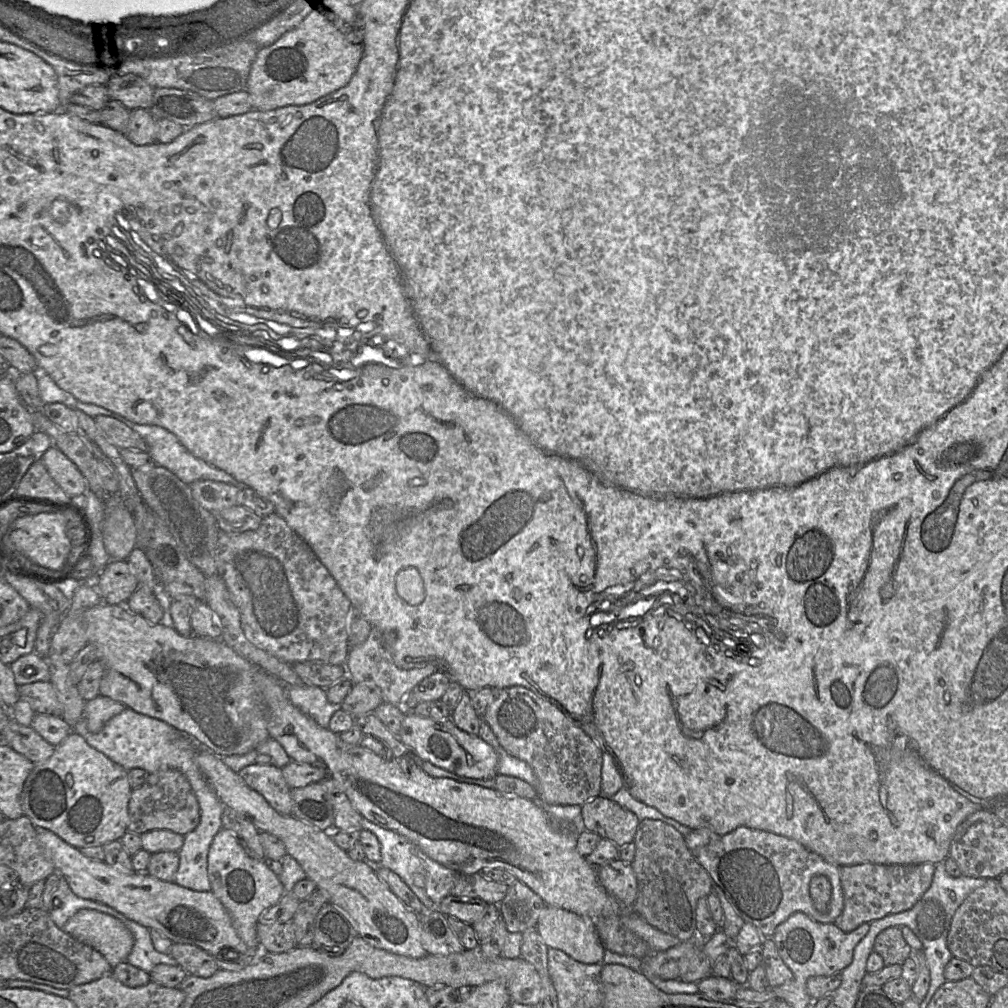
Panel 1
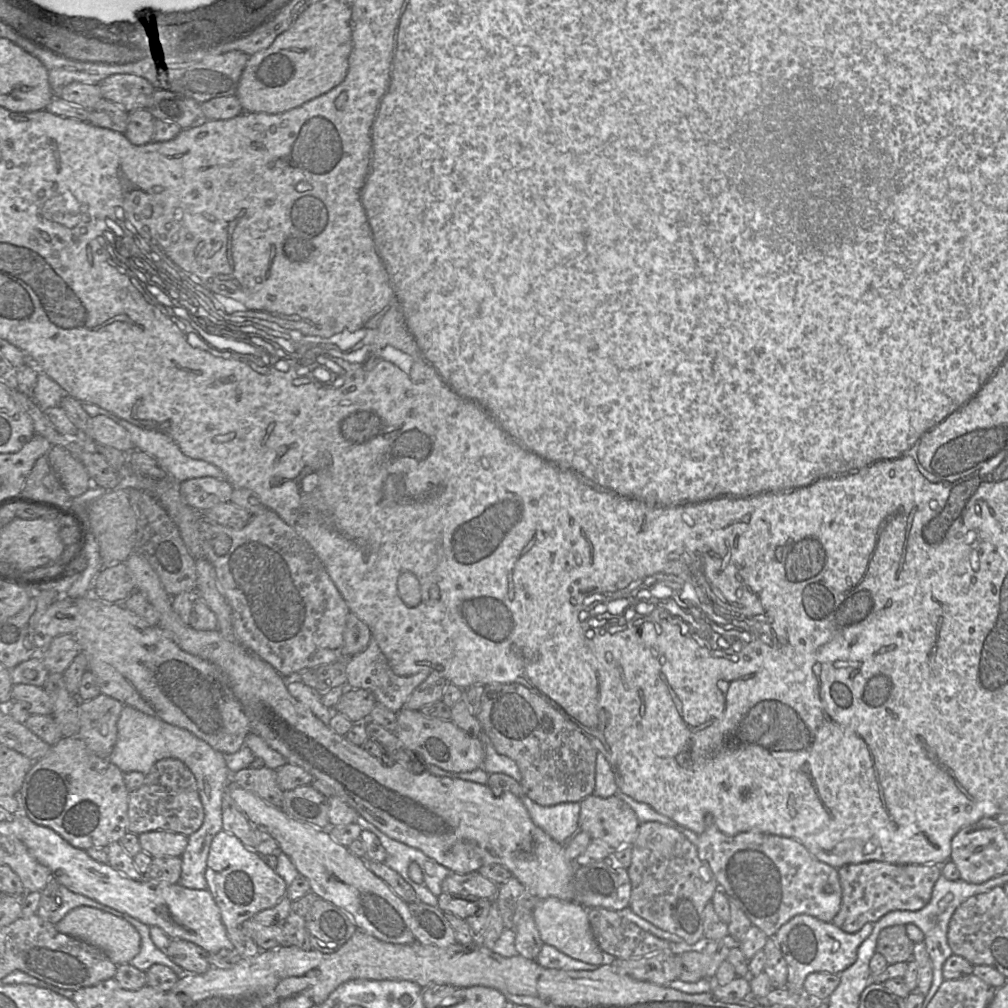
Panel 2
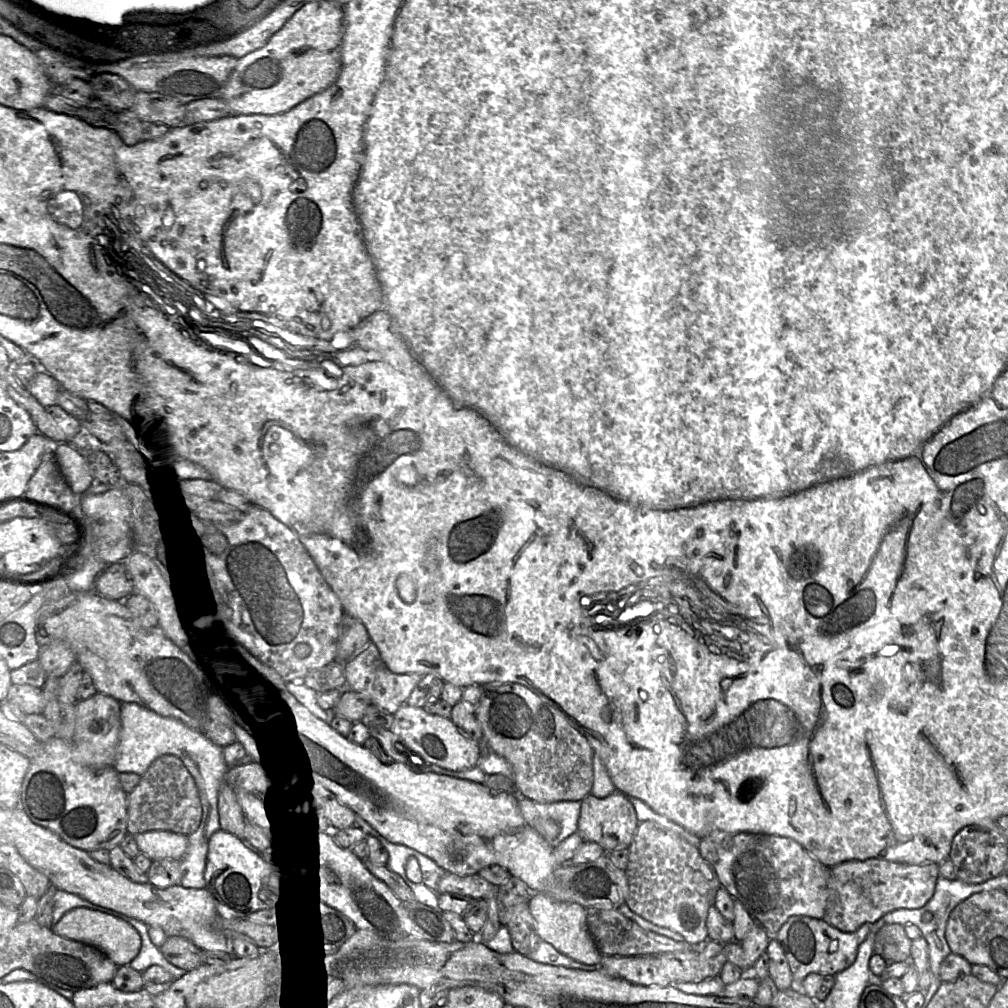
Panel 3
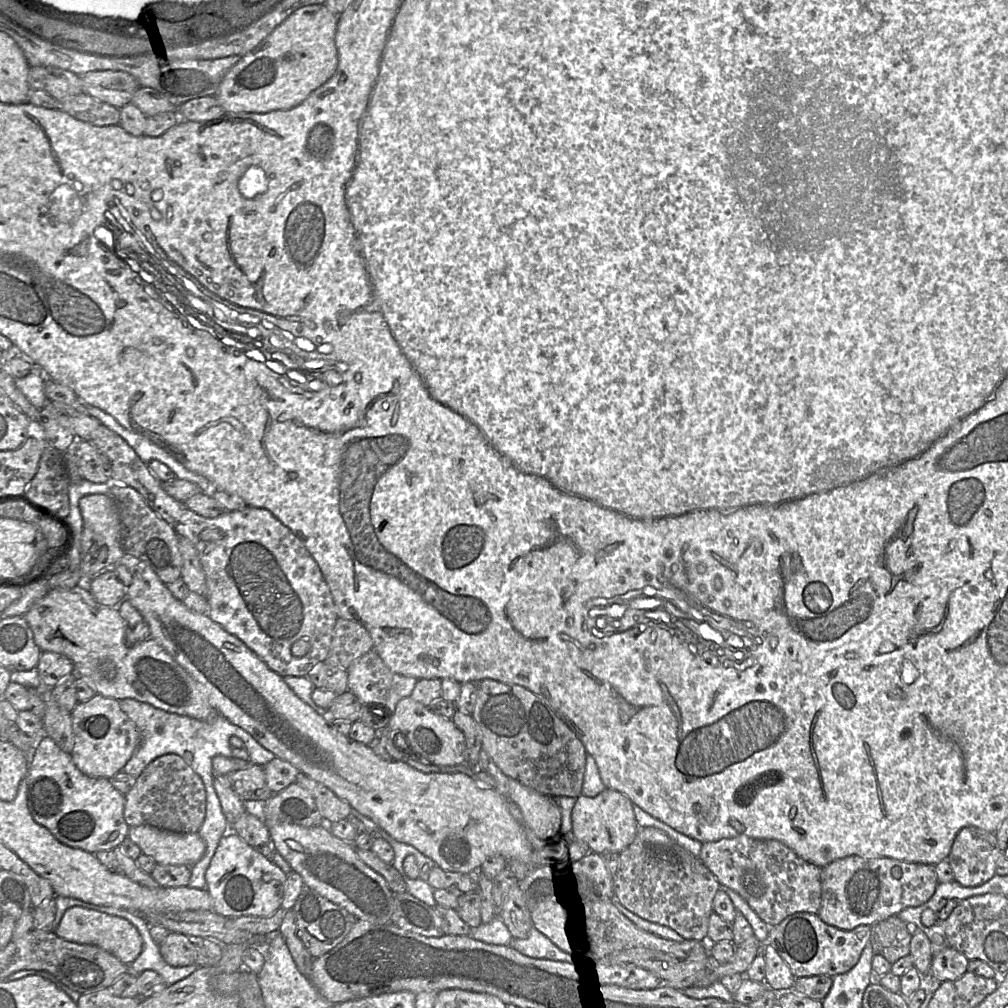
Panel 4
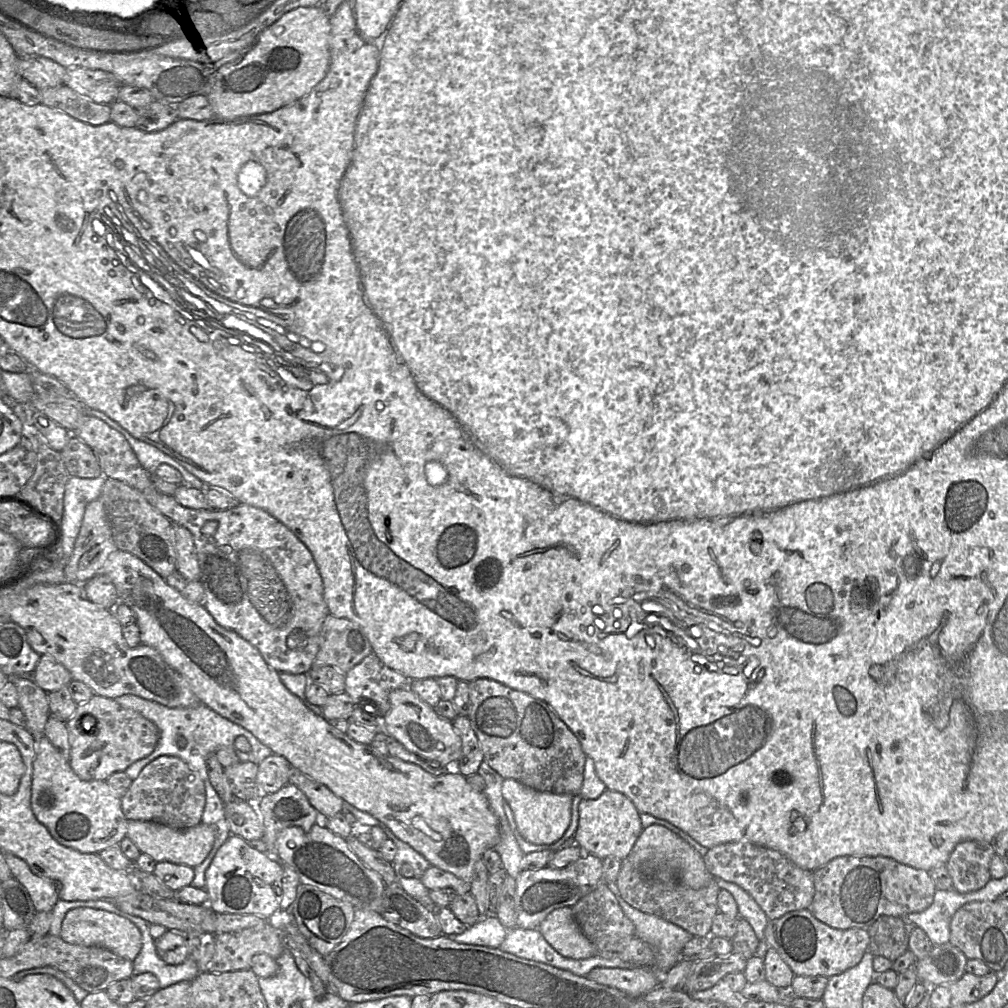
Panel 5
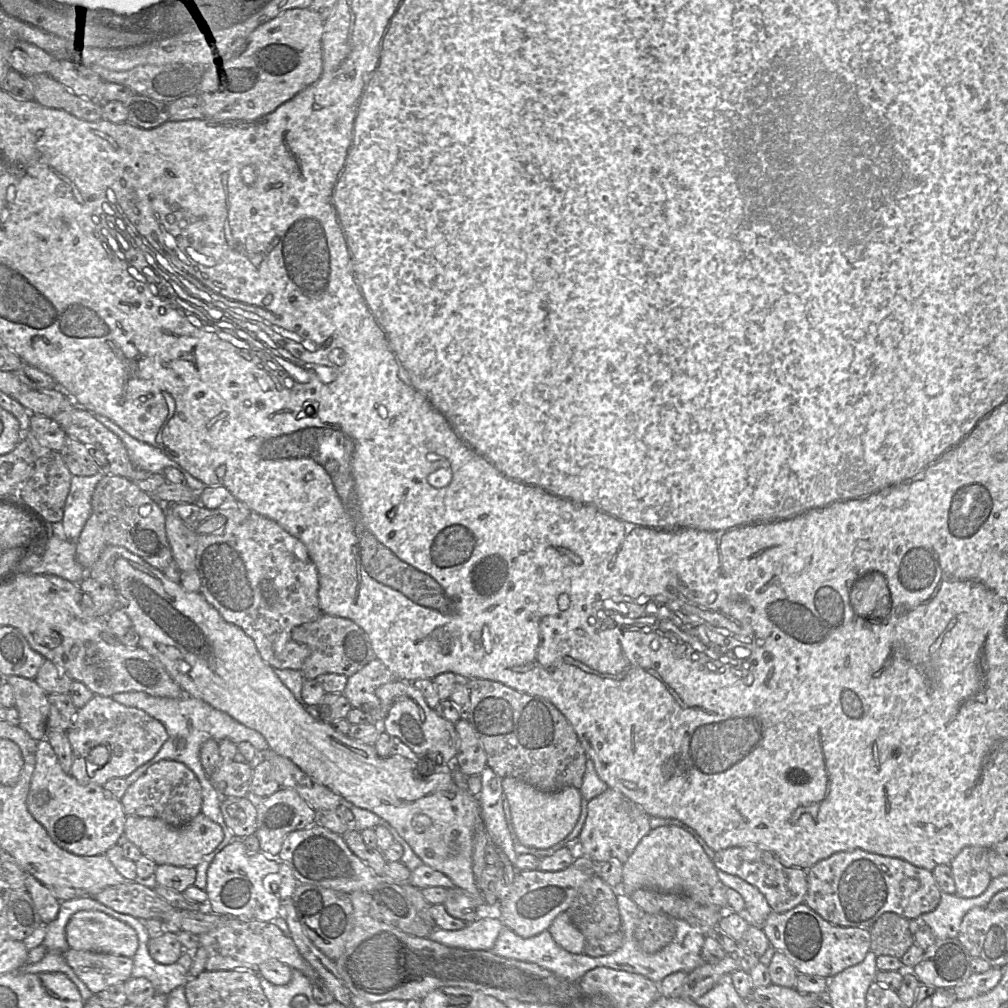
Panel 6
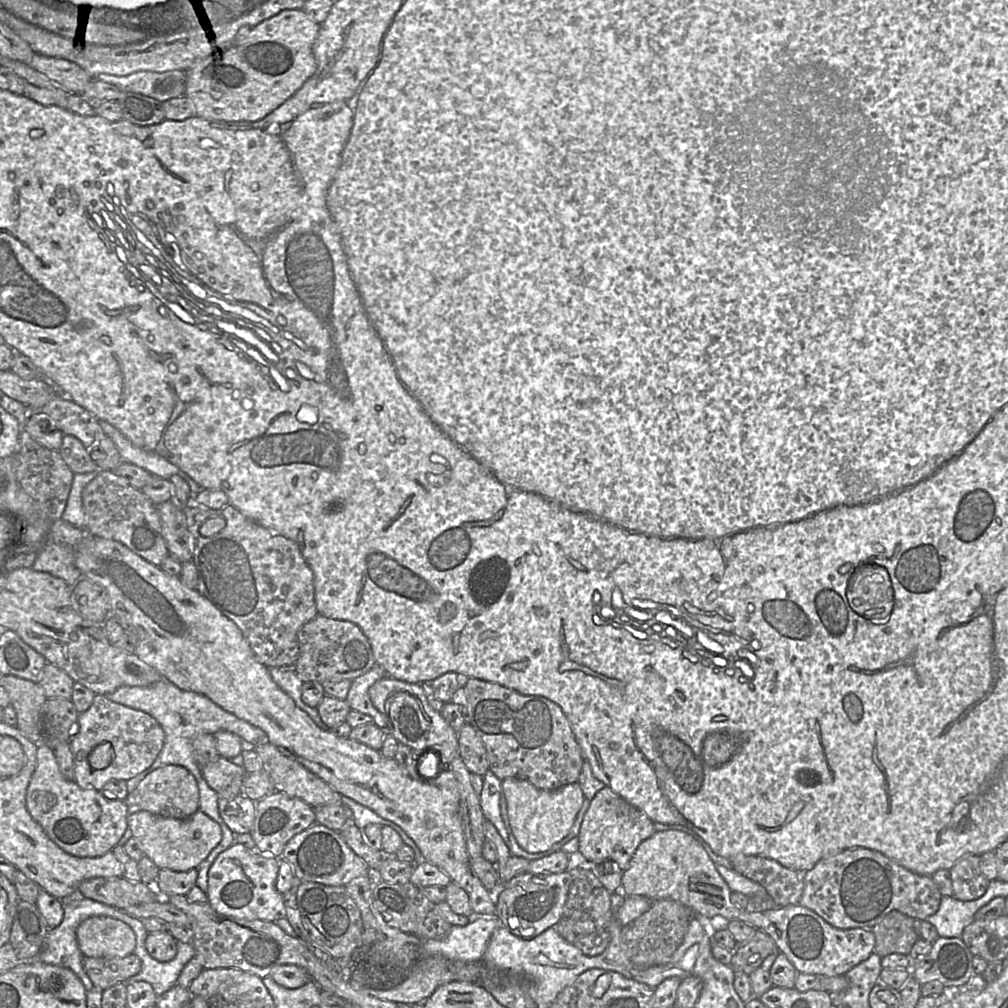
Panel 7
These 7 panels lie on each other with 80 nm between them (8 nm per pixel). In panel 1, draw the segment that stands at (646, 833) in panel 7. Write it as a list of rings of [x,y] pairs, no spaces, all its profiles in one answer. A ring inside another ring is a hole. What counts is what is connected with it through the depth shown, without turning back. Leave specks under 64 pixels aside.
[[[603,796],[581,805],[583,829],[595,832],[620,847],[634,841],[640,820],[631,811]]]

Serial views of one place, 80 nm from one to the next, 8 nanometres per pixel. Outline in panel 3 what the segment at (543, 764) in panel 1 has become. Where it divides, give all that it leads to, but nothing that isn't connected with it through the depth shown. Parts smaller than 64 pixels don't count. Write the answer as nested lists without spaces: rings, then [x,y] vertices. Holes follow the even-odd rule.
[[[487,683],[474,714],[488,746],[511,764],[518,794],[539,803],[581,802],[590,794],[594,750],[556,706],[522,684]]]

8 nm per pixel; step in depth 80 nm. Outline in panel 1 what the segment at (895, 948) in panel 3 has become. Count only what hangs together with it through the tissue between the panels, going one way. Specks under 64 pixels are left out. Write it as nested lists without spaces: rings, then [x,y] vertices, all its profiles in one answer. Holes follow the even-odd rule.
[[[889,927],[875,938],[874,952],[882,957],[885,966],[891,966],[902,965],[915,951],[904,939],[901,927]]]

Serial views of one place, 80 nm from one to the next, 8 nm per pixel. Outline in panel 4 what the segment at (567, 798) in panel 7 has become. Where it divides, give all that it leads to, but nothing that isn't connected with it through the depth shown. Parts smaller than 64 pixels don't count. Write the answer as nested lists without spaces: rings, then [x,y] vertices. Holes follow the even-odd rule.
[[[510,778],[508,783],[507,798],[515,803],[521,810],[525,828],[530,829],[542,842],[552,842],[563,832],[563,819],[559,806],[554,799],[542,795]]]

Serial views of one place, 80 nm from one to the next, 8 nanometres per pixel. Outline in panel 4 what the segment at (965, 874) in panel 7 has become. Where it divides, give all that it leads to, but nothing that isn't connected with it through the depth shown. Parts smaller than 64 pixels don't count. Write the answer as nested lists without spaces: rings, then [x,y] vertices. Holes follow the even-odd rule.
[[[968,826],[955,836],[947,860],[954,881],[965,887],[976,887],[996,875],[996,864],[1001,855],[994,832]]]

